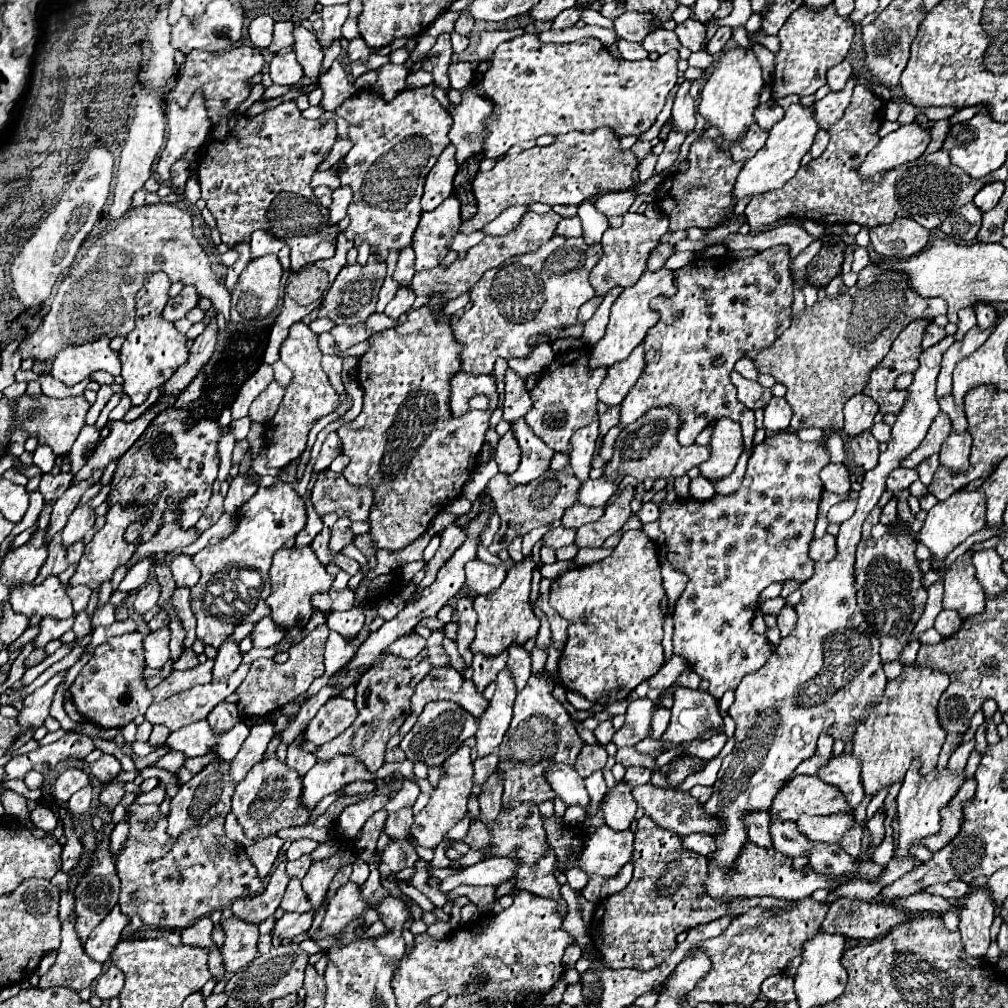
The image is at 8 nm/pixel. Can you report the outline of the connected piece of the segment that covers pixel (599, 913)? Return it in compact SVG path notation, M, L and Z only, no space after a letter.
M648 816L638 820L634 838L634 876L630 884L596 904L588 934L598 950L598 966L604 968L636 968L652 970L664 962L664 954L676 948L676 936L698 924L712 922L722 914L738 916L752 906L790 908L792 902L778 898L734 898L734 902L718 902L706 894L706 858L682 848L680 836L658 828Z

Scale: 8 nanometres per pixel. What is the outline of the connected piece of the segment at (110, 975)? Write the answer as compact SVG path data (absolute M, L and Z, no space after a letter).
M110 966L104 974L98 976L96 986L94 986L94 994L102 1000L112 1000L120 994L122 986L124 986L124 974L116 966Z

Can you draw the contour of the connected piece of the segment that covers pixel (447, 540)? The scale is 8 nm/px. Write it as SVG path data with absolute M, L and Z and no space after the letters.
M462 526L446 528L446 530L440 534L440 540L442 540L442 544L440 544L440 548L436 550L434 558L428 562L428 570L426 570L424 580L420 582L420 588L428 588L428 586L434 582L438 570L440 570L440 568L444 566L444 562L454 554L454 550L464 542L464 530L462 530Z

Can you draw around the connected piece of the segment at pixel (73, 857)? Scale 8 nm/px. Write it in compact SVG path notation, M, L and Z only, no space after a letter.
M66 824L66 832L64 834L66 834L68 840L66 840L66 846L64 846L64 852L62 852L62 870L70 872L78 864L78 860L82 856L82 844L78 840L76 830L70 824Z

